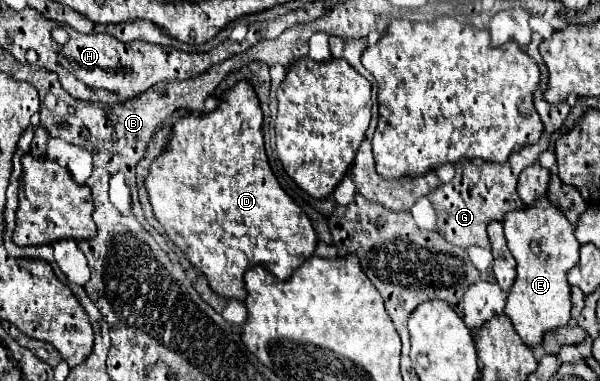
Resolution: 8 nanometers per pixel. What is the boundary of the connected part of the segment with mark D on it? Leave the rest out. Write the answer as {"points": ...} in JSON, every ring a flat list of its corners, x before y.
{"points":[[239,82,223,96,215,112,199,118,187,116,173,126,167,150,153,160,151,174,145,180,155,218,161,222,171,242,181,248,187,260,205,274,209,286,225,300,245,300,243,274,247,268,263,264,279,280,289,280,291,274,311,258,317,246,311,220,285,194,267,164,261,124,263,114,253,86]]}

